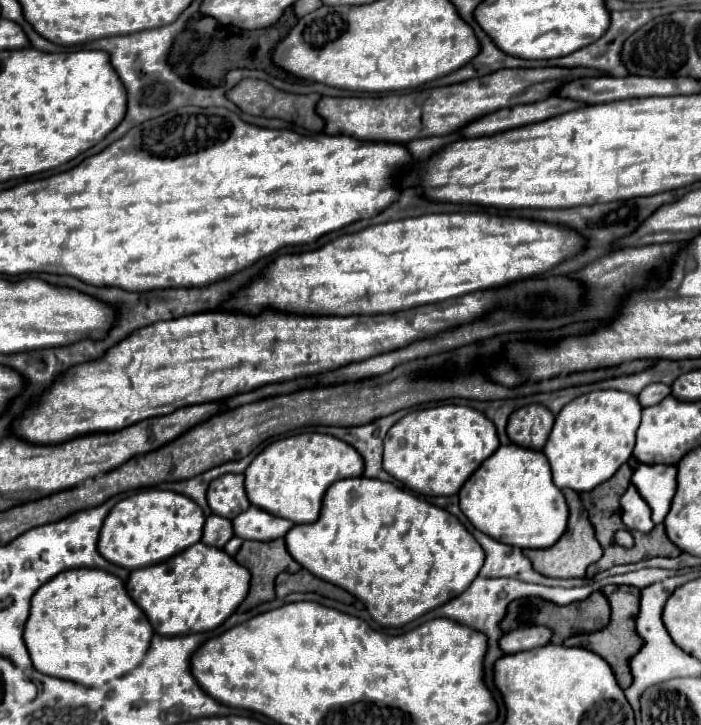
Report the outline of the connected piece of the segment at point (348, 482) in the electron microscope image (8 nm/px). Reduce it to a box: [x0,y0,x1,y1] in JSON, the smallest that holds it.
[284,478,484,628]

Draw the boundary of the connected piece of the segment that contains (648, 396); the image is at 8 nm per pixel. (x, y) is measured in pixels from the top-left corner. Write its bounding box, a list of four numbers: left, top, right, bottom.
[638,384,670,408]

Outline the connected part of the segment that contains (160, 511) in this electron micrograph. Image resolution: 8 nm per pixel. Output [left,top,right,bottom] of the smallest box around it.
[98,490,204,570]

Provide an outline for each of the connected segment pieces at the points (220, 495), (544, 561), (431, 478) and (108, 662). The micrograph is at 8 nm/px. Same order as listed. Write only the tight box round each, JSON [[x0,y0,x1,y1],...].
[[206,474,250,520],[524,490,602,578],[384,404,500,496],[24,568,154,686]]

